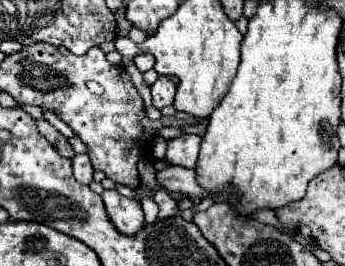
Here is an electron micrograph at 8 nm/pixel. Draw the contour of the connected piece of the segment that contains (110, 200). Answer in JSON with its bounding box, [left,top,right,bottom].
[101,190,145,236]

